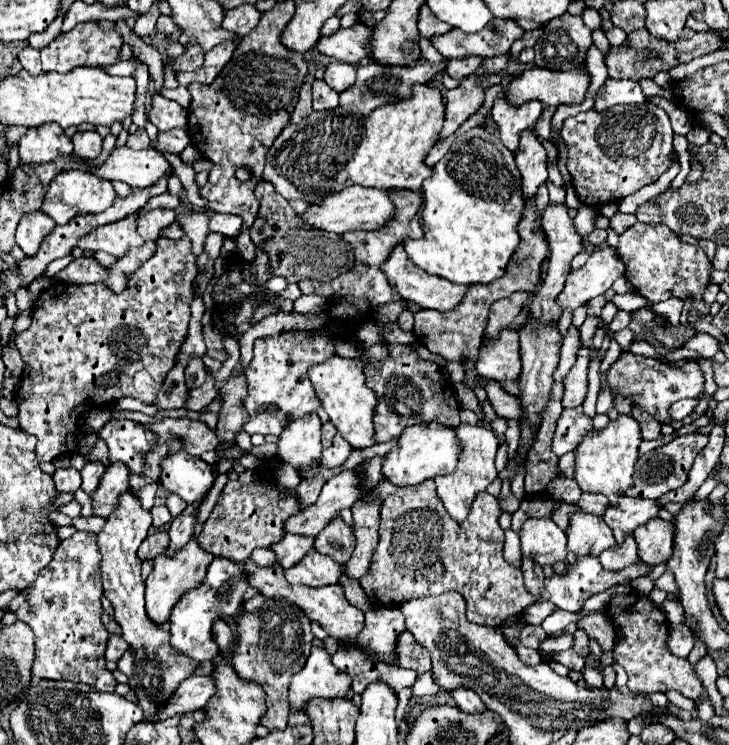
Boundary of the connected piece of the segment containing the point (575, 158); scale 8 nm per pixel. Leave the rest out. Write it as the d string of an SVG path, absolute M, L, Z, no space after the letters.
M649 102L639 106L621 106L621 110L609 110L609 112L597 112L597 110L581 112L565 120L561 136L569 146L567 170L571 172L579 200L593 208L601 208L603 204L609 202L619 202L625 196L637 192L641 186L655 182L671 166L671 154L675 152L669 116L665 114L665 110Z

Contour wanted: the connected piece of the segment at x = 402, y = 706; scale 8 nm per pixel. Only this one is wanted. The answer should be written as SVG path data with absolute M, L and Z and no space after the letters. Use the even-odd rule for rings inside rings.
M409 687L404 688L397 694L397 697L398 706L396 709L396 724L397 727L399 727L402 721L404 720L405 712L407 711L409 701L412 697L411 689Z

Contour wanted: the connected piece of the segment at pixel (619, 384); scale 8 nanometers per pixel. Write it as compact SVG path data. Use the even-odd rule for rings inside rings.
M623 352L617 358L617 362L607 370L605 380L607 380L613 396L627 398L635 408L651 414L661 424L673 424L675 428L681 428L685 424L695 422L699 416L705 414L705 410L709 406L709 400L703 398L699 402L699 406L685 420L677 422L669 416L669 408L671 408L673 402L677 402L681 398L695 398L695 396L701 396L701 392L703 392L703 372L701 372L699 364L691 362L691 360L685 362L683 366L675 368L675 366L665 364L659 358L647 358L647 356L639 356L639 354L633 354L633 352Z

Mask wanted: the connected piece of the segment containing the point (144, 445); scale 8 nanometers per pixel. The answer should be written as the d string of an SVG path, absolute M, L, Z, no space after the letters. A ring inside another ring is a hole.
M109 420L99 432L109 446L111 462L125 462L133 474L139 474L145 464L145 454L157 444L157 434L145 424L133 420Z

